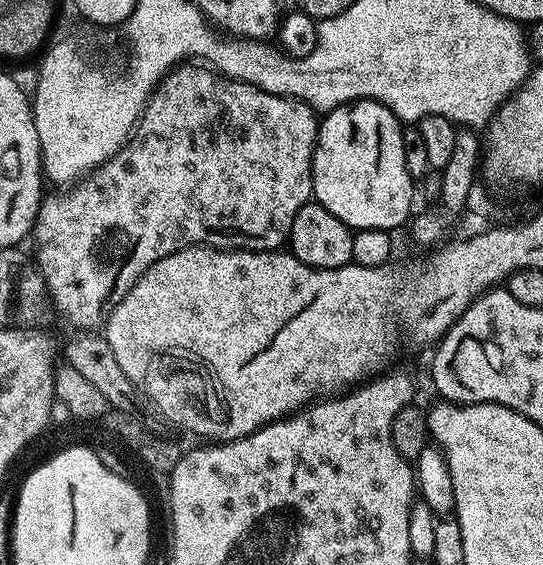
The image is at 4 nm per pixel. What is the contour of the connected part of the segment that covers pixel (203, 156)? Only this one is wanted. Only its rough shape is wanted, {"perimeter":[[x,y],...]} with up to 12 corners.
{"perimeter":[[181,62],[36,214],[96,324],[183,248],[280,250],[309,104]]}

